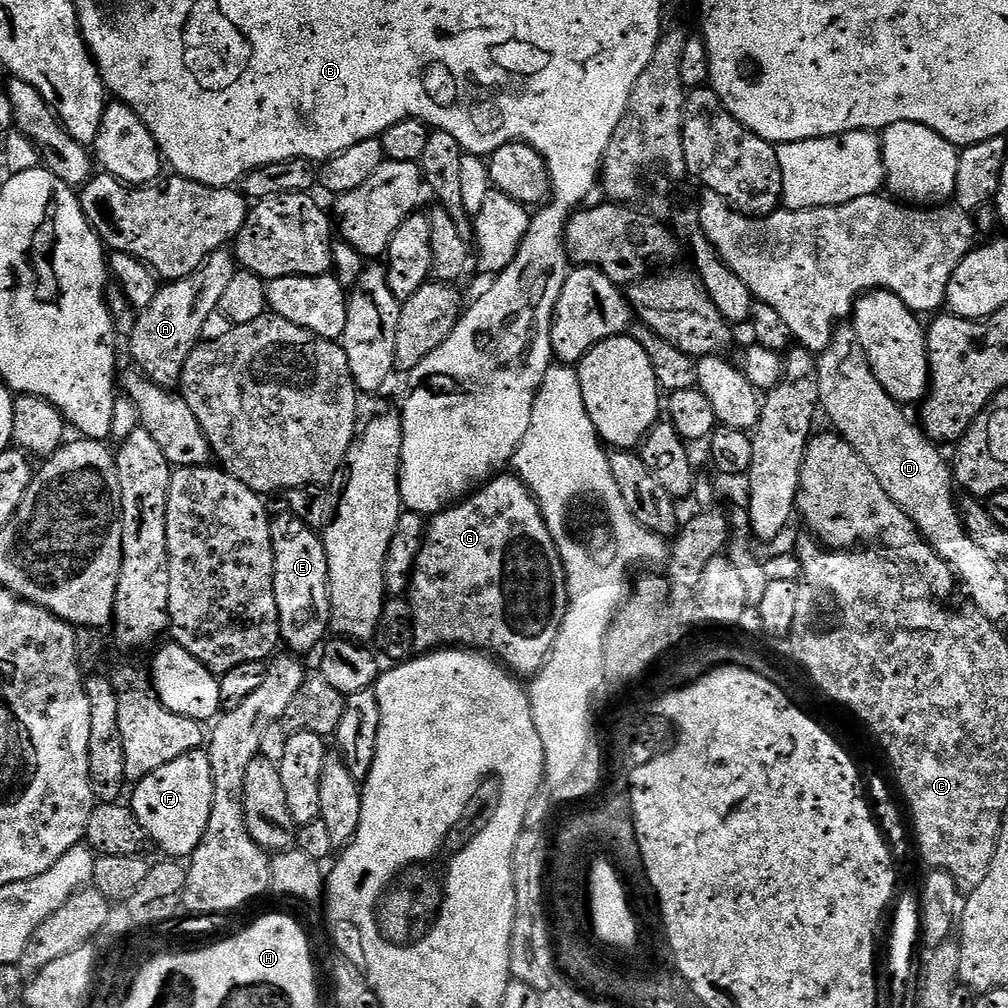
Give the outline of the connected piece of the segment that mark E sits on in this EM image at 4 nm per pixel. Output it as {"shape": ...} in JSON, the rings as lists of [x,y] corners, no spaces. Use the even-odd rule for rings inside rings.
{"shape":[[[283,514],[271,521],[274,594],[278,602],[280,639],[296,654],[315,653],[325,643],[332,623],[328,593],[328,559],[321,533],[297,516]],[[317,647],[317,648],[316,648]],[[316,648],[316,649],[315,649]]]}

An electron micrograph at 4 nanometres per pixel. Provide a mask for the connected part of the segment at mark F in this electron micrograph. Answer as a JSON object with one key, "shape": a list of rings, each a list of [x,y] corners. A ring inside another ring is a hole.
{"shape":[[[197,750],[182,754],[182,758],[174,758],[174,762],[166,762],[166,766],[158,766],[154,774],[142,778],[132,792],[130,807],[138,818],[145,837],[152,840],[168,858],[187,858],[192,855],[202,842],[202,834],[206,834],[206,822],[210,822],[210,806],[214,802],[214,778],[210,770],[210,758],[207,751]]]}

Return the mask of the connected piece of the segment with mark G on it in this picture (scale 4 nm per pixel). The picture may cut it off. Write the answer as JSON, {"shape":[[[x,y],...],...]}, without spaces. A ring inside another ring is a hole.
{"shape":[[[508,474],[493,476],[459,504],[437,512],[427,521],[422,550],[410,577],[414,638],[420,650],[441,646],[479,650],[499,660],[509,673],[531,678],[548,661],[562,618],[566,618],[566,570],[536,497],[519,476],[504,475]]]}

